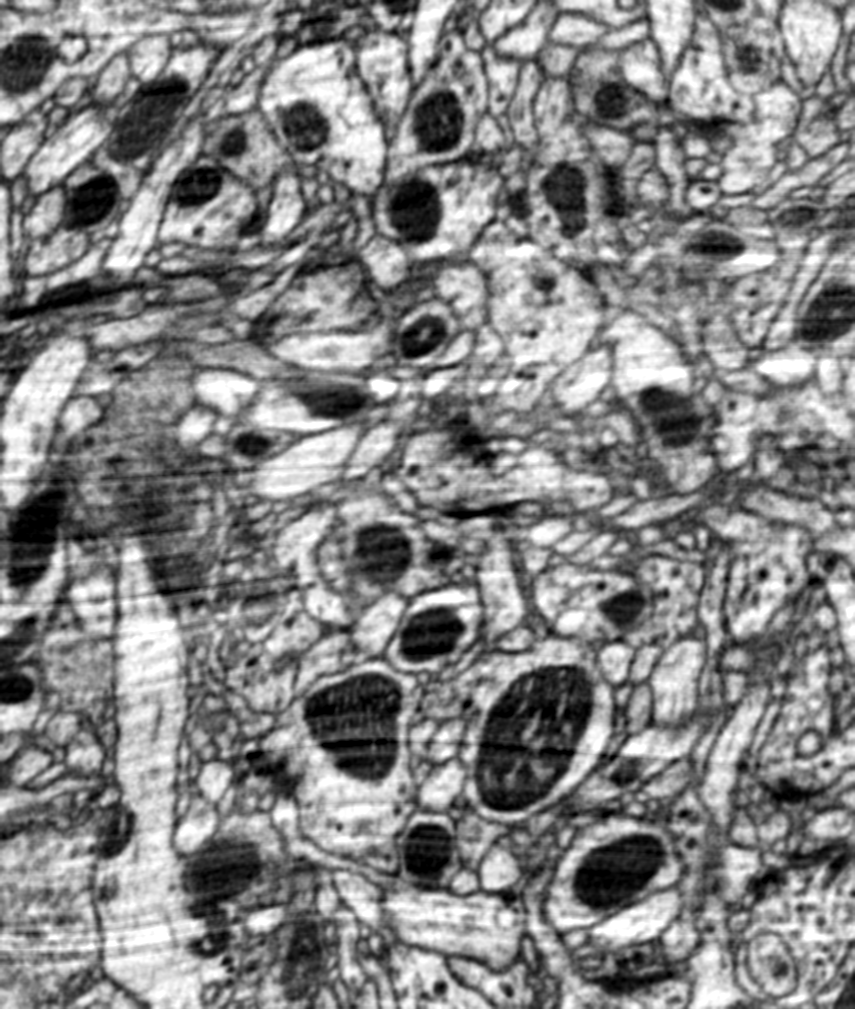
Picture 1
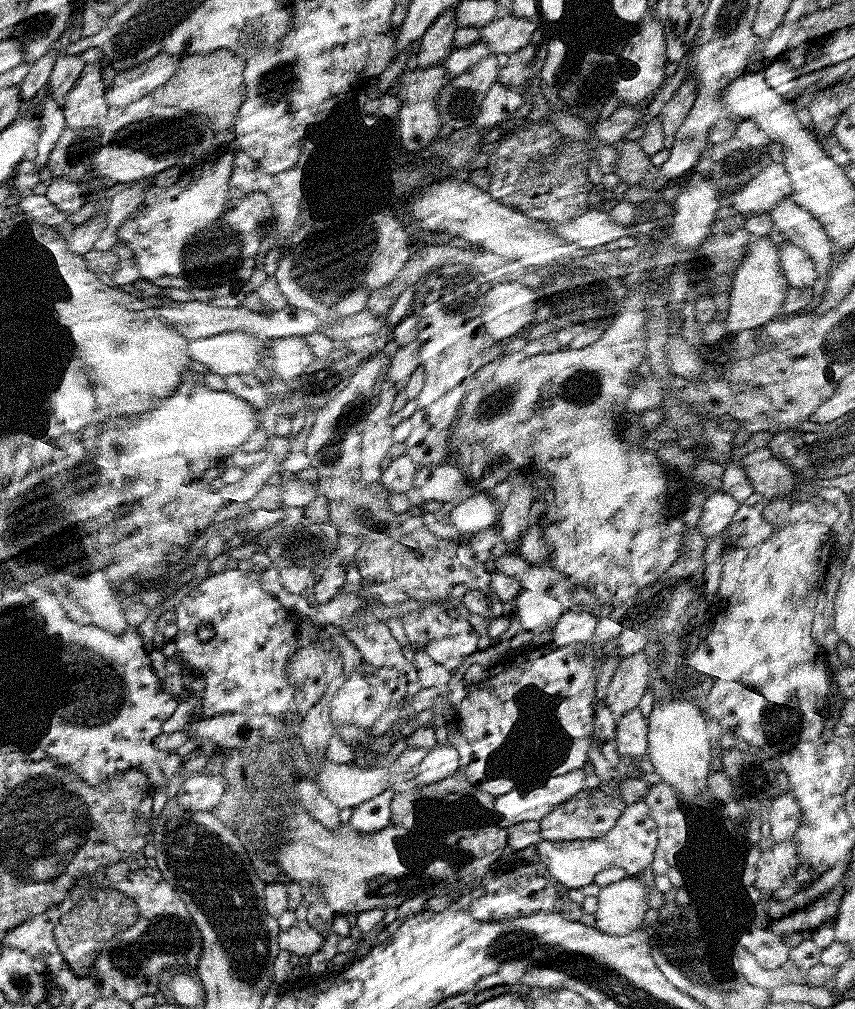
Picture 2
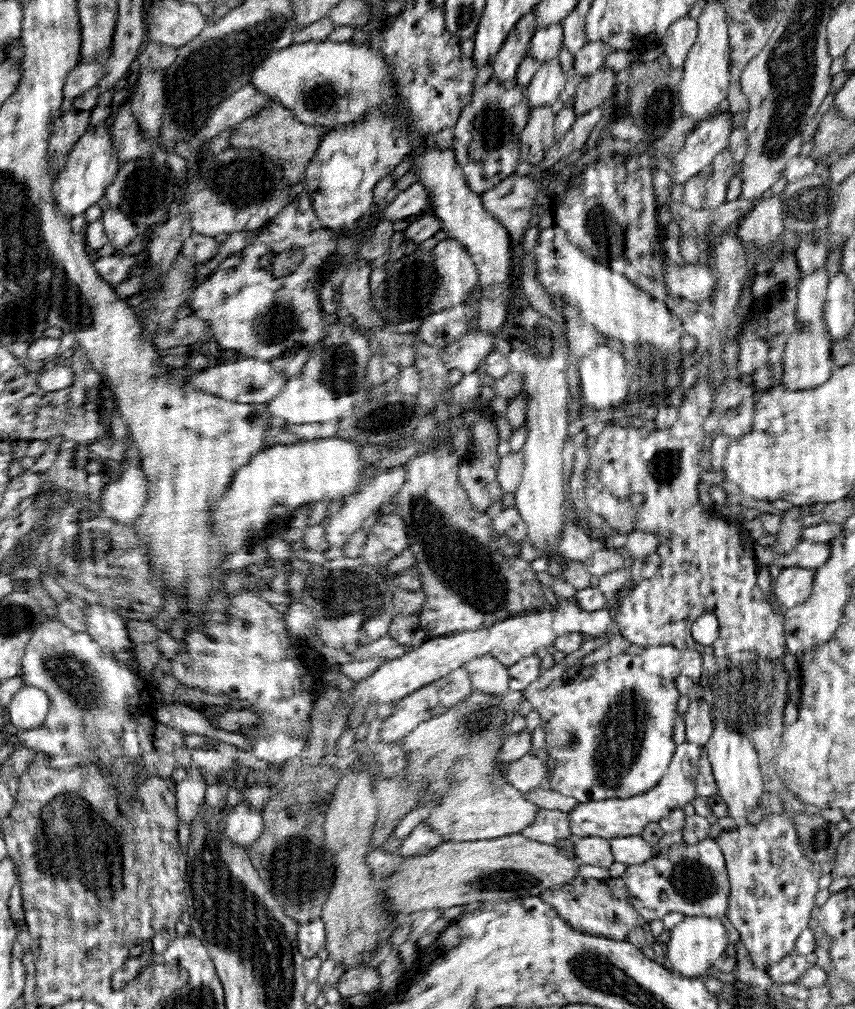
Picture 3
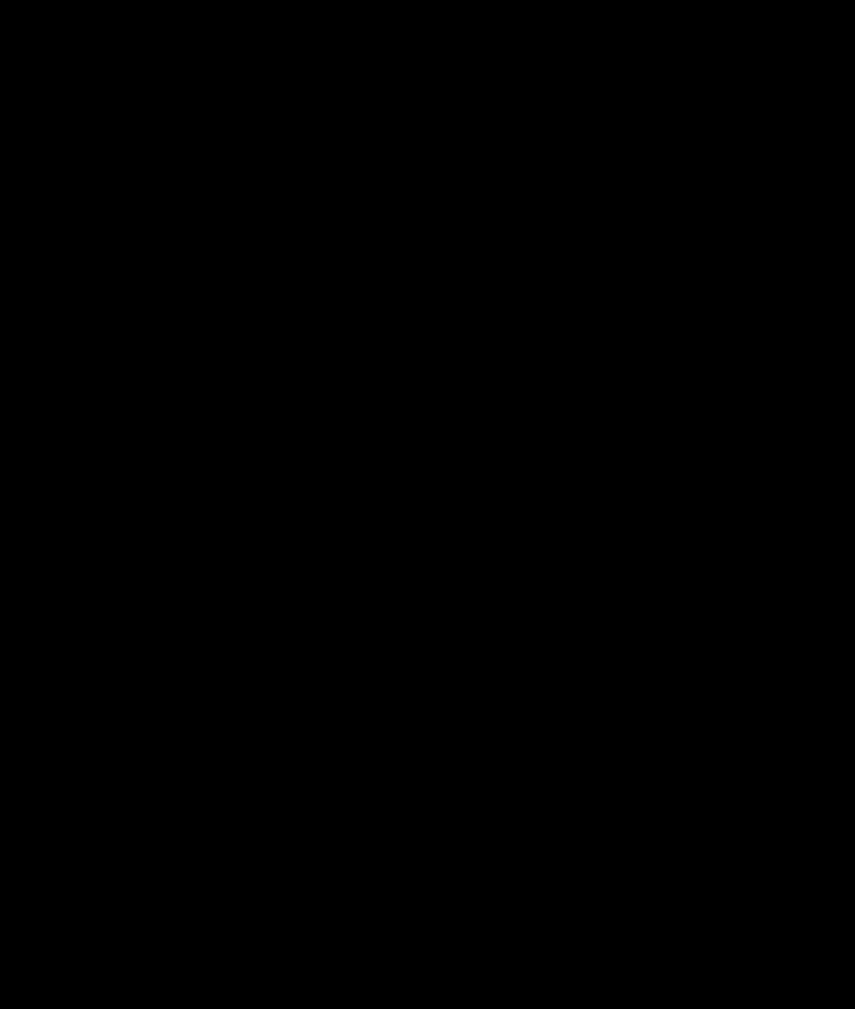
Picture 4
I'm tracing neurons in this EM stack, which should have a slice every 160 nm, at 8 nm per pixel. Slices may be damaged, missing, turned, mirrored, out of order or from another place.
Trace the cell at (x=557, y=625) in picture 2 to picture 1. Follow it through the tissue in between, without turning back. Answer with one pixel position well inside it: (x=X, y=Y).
(x=615, y=660)

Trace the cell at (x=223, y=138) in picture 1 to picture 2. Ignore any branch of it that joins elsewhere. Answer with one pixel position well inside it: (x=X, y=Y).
(x=210, y=84)

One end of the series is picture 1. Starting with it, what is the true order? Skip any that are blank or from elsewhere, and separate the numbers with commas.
1, 3, 2

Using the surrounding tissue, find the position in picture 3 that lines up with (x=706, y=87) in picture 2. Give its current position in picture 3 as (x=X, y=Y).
(x=767, y=121)

